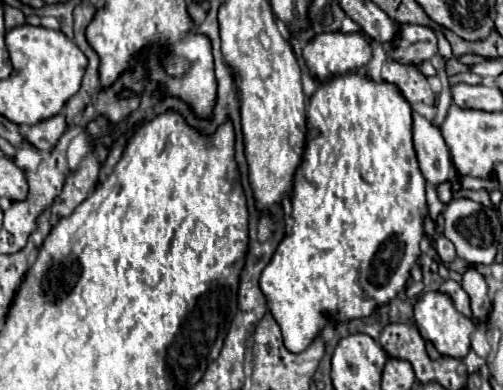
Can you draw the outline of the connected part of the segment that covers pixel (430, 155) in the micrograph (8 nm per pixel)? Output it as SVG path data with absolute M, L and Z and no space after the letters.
M416 110L412 112L414 150L420 170L430 184L440 184L450 178L450 152L442 140L442 132Z

